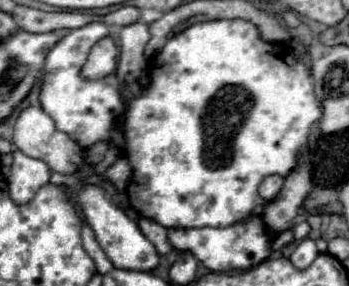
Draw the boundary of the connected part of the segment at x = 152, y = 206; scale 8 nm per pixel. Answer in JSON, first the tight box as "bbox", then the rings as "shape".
{"bbox":[124,18,322,228],"shape":[[[242,18],[234,20],[212,20],[212,22],[198,22],[186,28],[184,32],[172,36],[162,52],[156,56],[152,70],[150,70],[150,84],[146,92],[138,98],[134,98],[128,106],[126,120],[124,120],[124,136],[126,136],[126,154],[130,156],[134,176],[132,182],[128,184],[128,198],[130,204],[136,208],[138,214],[156,220],[164,228],[226,228],[242,218],[246,218],[256,206],[266,204],[266,200],[258,194],[258,186],[262,178],[270,174],[286,176],[290,174],[298,164],[302,152],[306,152],[308,146],[308,134],[314,122],[318,122],[322,116],[322,108],[314,96],[314,86],[312,86],[312,76],[310,70],[304,66],[302,60],[298,60],[290,50],[278,44],[270,44],[262,40],[258,28]]]}

